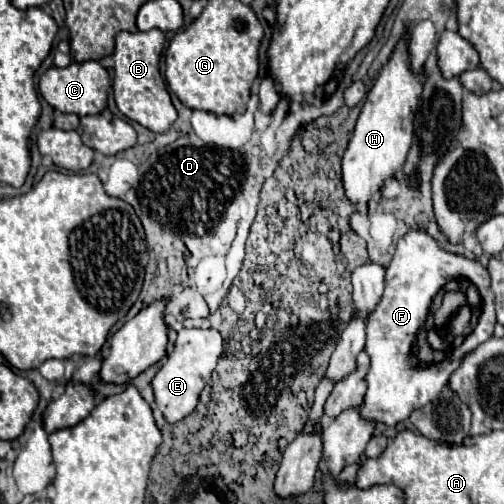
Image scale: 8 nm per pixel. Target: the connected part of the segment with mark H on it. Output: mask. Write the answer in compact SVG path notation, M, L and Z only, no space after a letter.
M406 36L396 44L388 64L380 70L370 88L362 112L358 116L350 144L342 156L342 180L346 196L356 202L368 202L372 194L396 172L400 172L414 136L414 112L418 108L426 72L414 72L410 66L410 52Z

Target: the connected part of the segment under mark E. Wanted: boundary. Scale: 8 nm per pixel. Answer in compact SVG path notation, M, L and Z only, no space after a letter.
M192 328L192 330L180 330L174 352L166 358L158 374L152 378L152 390L156 404L160 412L164 414L166 422L174 424L184 420L188 414L194 412L198 396L206 382L210 380L210 374L214 372L218 358L222 356L222 336L214 328Z

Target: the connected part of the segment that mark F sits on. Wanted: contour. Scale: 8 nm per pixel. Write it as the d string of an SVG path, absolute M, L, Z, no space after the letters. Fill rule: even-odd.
M416 228L404 234L398 240L396 252L386 268L386 288L382 300L366 320L366 352L372 362L366 374L368 390L360 410L362 416L374 422L384 422L388 426L406 420L414 408L422 408L422 404L428 404L430 400L434 400L434 396L438 396L438 392L442 392L442 388L448 384L450 374L460 366L462 358L492 336L494 324L496 308L488 270L478 260L442 250L424 228ZM452 278L466 278L476 284L482 296L482 314L476 328L458 348L452 350L452 354L448 354L442 362L420 366L418 356L412 352L412 346L416 344L418 330L426 322L434 296Z

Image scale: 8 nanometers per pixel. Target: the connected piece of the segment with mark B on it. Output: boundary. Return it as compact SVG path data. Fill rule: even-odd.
M160 30L148 32L118 32L114 48L114 100L118 110L152 132L166 132L176 120L176 108L160 74L160 56L164 50L164 34Z

